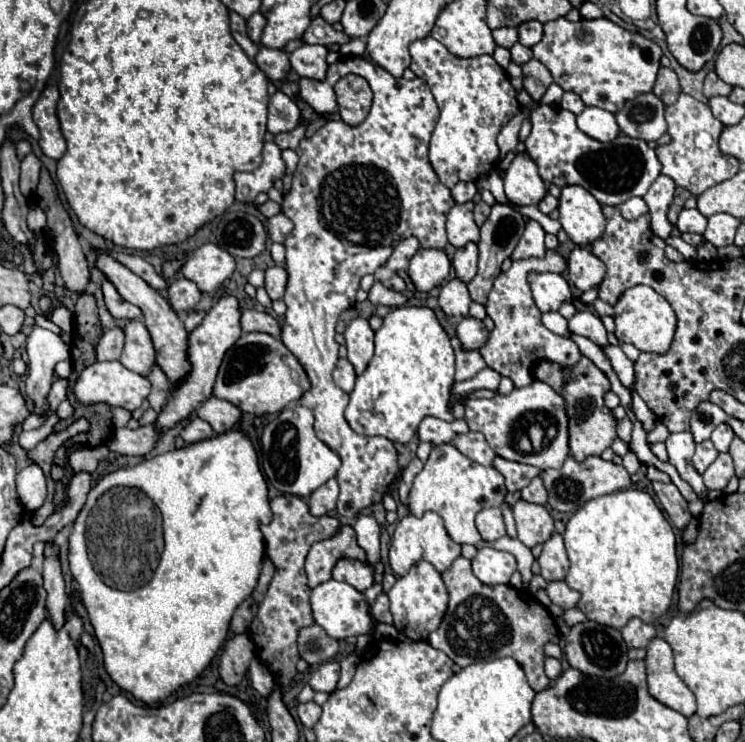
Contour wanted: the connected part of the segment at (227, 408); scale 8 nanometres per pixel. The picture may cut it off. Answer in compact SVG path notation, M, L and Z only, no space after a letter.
M211 396L209 400L205 400L199 410L197 416L205 422L211 424L215 434L223 434L229 432L235 424L239 424L241 420L241 410L237 406L233 406L227 400L219 400L215 396Z

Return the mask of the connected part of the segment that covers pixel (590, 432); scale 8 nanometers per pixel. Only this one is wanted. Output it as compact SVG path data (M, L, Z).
M583 356L569 370L563 370L561 366L551 364L551 362L539 362L535 366L535 378L541 382L547 382L555 392L559 392L565 398L567 414L569 414L571 456L577 462L583 462L589 456L601 456L601 452L609 448L613 440L617 438L617 422L611 410L603 404L603 394L611 388L607 376L589 358Z

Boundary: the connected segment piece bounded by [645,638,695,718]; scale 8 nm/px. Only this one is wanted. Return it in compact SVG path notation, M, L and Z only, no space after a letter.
M653 638L645 656L649 694L661 704L681 712L683 716L695 714L695 694L685 686L673 668L673 650L663 638Z

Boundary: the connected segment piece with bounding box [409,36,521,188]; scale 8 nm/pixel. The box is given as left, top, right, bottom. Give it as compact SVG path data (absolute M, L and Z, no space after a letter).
M431 36L415 40L409 50L411 70L429 84L441 110L429 142L429 162L439 180L453 188L459 180L475 182L479 176L495 170L499 162L497 134L521 110L517 90L511 86L505 70L493 56L457 58Z

